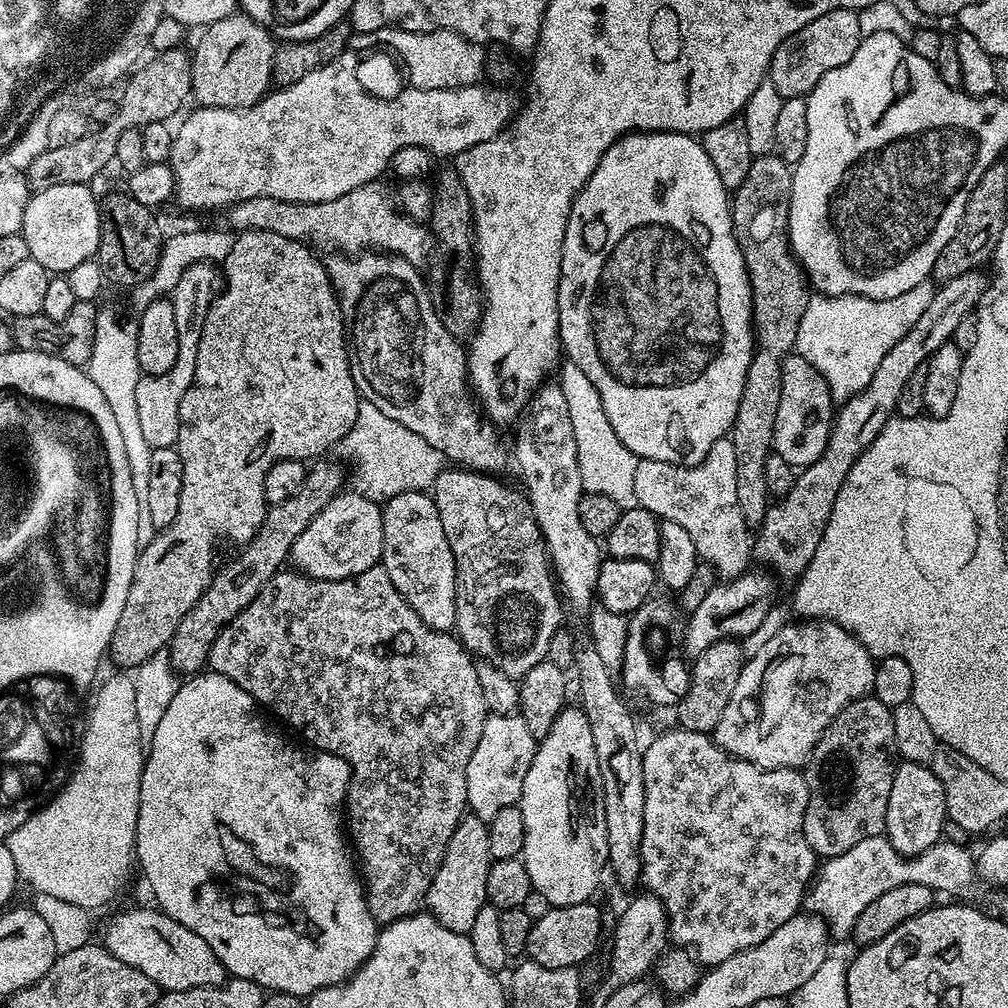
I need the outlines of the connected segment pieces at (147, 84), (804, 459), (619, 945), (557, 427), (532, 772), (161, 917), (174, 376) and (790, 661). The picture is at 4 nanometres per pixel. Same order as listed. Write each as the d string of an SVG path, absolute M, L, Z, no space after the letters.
M183 47L159 51L152 60L139 65L125 81L121 100L118 100L114 116L106 122L113 136L124 130L142 128L154 121L169 121L191 95L192 66L189 53Z
M799 354L784 357L782 366L782 398L778 398L778 414L774 414L774 438L771 451L788 462L791 468L799 470L818 462L828 445L834 419L834 401L832 391Z
M643 894L636 896L624 908L624 913L616 920L616 930L612 934L612 949L608 952L608 977L604 980L605 993L626 986L635 980L645 979L655 969L657 960L669 951L670 937L668 934L668 911L662 906L657 896Z
M548 382L537 388L536 395L519 417L515 428L514 464L520 467L520 476L528 487L526 499L532 505L532 516L540 528L559 591L567 607L569 604L574 611L587 614L592 611L597 599L602 544L597 537L586 534L578 519L578 502L585 489L579 474L578 449L567 398L559 383Z
M583 707L561 708L554 726L536 745L534 762L526 770L526 782L522 782L519 808L526 822L526 842L522 859L526 874L530 874L532 891L542 894L549 906L565 908L586 904L593 899L600 875L609 867L606 842L606 806L602 798L602 774L598 770L598 750L594 746L594 734Z
M136 908L133 912L114 917L102 939L103 947L110 954L122 958L122 962L142 970L148 978L154 978L156 985L164 992L216 988L223 984L226 973L214 950L210 950L210 946L206 946L194 930L186 930L182 922L174 922L174 918L165 912L152 908Z
M201 262L186 266L173 286L170 299L174 306L174 319L178 329L178 359L166 374L157 376L141 375L134 393L135 405L138 406L139 427L151 449L171 448L178 438L180 429L180 403L182 394L190 390L194 378L194 366L198 362L198 342L202 342L202 326L206 322L208 308L212 298L222 284L222 276L217 265Z
M833 620L796 623L800 624L778 629L753 656L751 653L745 659L742 674L738 674L738 686L734 686L734 694L730 694L730 702L726 702L714 733L719 748L760 768L803 769L833 718L846 705L869 695L875 686L877 661L852 633Z

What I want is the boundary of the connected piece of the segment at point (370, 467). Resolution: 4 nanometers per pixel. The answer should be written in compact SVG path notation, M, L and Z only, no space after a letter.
M365 399L360 403L355 422L337 441L337 450L353 467L353 491L379 504L400 493L431 489L446 468L444 452L435 449L402 422L387 417L378 406Z

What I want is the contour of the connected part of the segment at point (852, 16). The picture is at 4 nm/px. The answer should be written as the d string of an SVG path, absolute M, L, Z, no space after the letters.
M831 8L826 14L814 18L802 30L790 34L774 50L770 82L782 97L803 96L818 86L822 74L830 74L830 70L838 70L838 66L846 66L854 50L858 50L862 37L859 30L859 11L850 8Z

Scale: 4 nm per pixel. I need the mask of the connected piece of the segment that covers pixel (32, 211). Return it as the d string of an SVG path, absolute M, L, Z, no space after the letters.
M59 184L33 191L28 198L23 236L26 238L28 255L50 274L66 274L74 266L93 259L100 241L100 206L98 196L87 184Z

